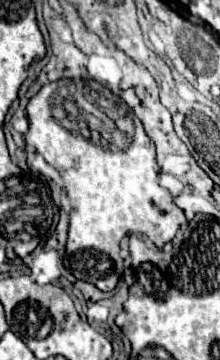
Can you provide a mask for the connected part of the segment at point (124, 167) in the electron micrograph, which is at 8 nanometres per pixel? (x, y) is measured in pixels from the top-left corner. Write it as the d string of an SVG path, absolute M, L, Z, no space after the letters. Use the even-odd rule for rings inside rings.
M56 80L46 84L26 106L30 128L24 136L27 164L32 173L41 174L41 161L45 160L54 166L62 180L66 194L72 204L70 212L70 234L66 252L64 248L64 266L78 278L92 282L102 292L110 292L116 288L122 276L122 256L120 256L120 240L132 232L142 232L158 248L168 244L178 228L186 222L184 212L174 204L172 194L160 186L160 174L156 164L156 148L154 142L144 132L142 122L128 108L128 104L110 92L106 86L94 80Z

